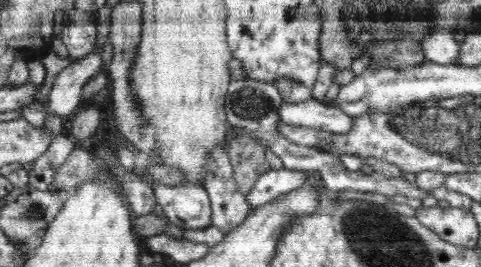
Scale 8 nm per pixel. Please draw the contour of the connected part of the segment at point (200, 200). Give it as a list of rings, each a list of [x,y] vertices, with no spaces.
[[[150,185],[173,225],[183,230],[201,230],[212,225],[212,205],[204,187]]]

